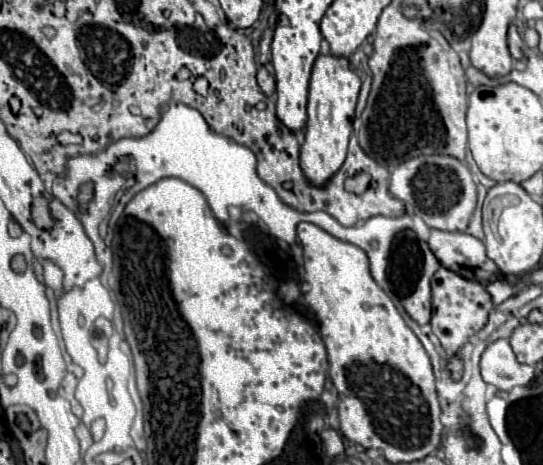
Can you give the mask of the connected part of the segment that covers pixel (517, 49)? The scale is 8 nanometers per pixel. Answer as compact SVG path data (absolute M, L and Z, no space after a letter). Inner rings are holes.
M510 25L510 33L508 33L508 47L510 47L510 55L512 55L516 61L526 59L526 55L524 55L524 41L522 41L522 37L518 35L518 31L516 31L516 27L514 27L514 25Z

